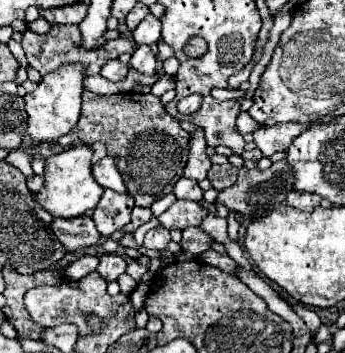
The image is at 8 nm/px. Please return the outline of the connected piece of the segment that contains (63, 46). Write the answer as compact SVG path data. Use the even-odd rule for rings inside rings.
M51 26L49 34L41 36L41 34L35 34L31 30L25 30L23 32L23 50L27 54L27 60L29 60L29 66L37 68L41 74L49 72L49 70L55 70L57 66L65 64L65 62L85 62L85 74L91 76L91 74L99 74L101 66L107 62L107 60L113 60L117 56L121 56L123 52L131 52L133 50L133 44L129 40L125 40L123 36L119 40L109 40L101 50L97 52L89 52L89 50L81 50L75 46L79 36L79 28L77 26Z

